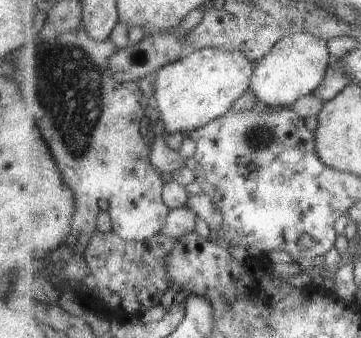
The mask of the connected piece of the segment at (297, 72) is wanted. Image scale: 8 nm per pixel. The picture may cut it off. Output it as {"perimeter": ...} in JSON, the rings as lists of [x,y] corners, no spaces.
{"perimeter":[[[296,32],[280,39],[277,45],[256,64],[251,90],[256,94],[258,107],[292,107],[301,98],[316,92],[326,80],[332,64],[328,41],[312,33]]]}

